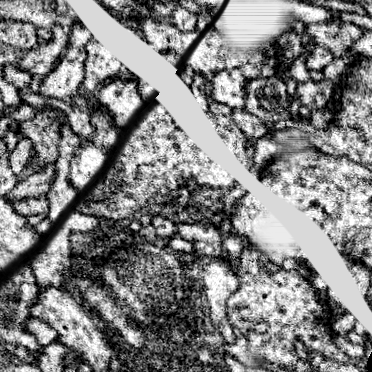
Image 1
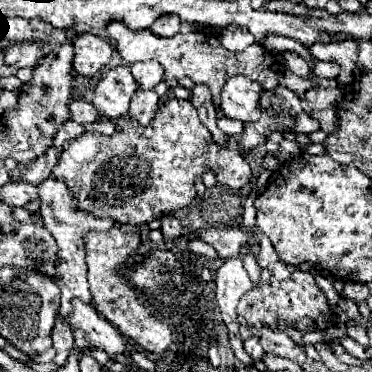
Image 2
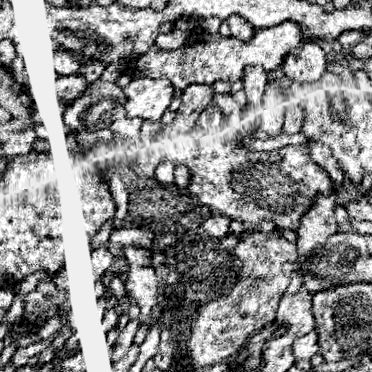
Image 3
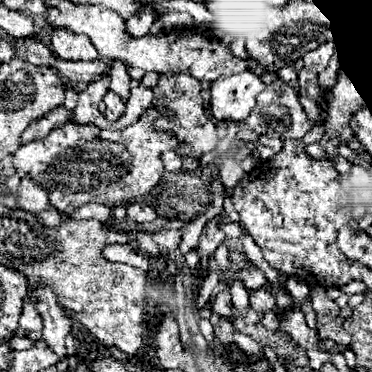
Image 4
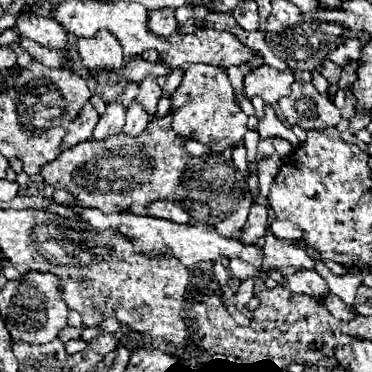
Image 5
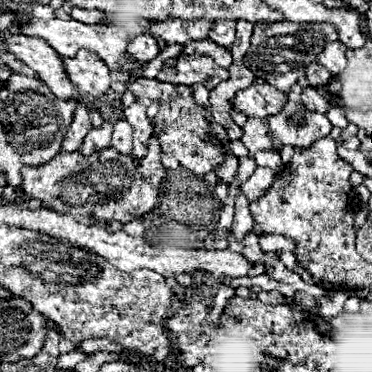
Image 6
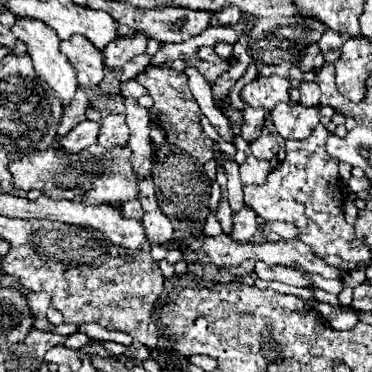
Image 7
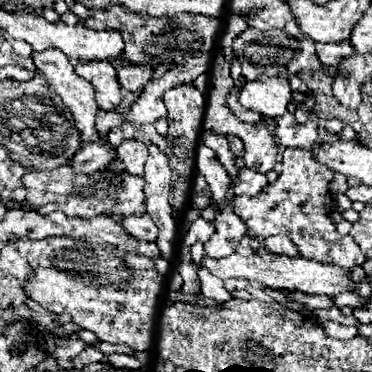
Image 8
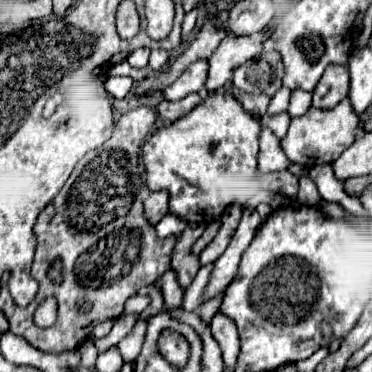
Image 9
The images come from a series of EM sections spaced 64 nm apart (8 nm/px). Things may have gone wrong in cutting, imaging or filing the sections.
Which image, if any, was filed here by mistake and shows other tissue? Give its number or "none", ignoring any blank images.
9

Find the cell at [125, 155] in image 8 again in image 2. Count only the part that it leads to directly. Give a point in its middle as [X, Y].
[144, 106]

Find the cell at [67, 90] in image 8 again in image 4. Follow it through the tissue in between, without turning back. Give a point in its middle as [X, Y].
[20, 27]

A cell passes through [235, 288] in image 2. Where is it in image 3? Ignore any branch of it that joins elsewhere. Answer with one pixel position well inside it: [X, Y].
[141, 282]

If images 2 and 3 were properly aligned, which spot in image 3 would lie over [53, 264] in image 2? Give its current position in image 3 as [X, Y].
[320, 273]

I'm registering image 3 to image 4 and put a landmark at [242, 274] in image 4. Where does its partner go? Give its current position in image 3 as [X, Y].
[100, 277]

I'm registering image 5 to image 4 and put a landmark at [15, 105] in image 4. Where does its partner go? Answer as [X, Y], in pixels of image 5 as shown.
[44, 115]

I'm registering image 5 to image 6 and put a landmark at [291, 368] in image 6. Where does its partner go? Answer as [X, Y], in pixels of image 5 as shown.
[306, 349]

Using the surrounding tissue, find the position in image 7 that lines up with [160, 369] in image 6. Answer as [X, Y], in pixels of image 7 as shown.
[149, 357]

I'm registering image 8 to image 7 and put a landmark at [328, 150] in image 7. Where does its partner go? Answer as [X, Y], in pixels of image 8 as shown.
[328, 159]

